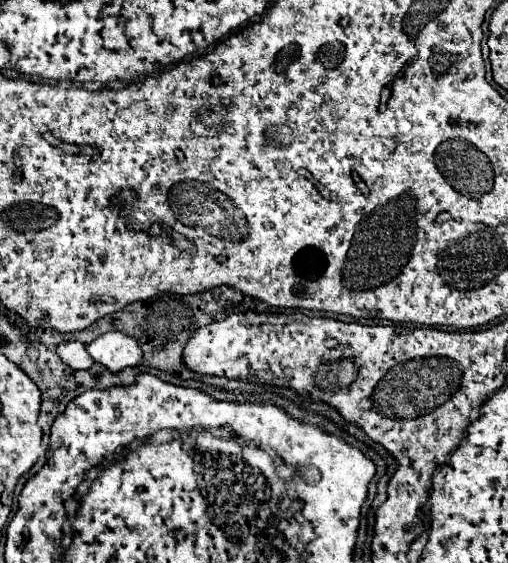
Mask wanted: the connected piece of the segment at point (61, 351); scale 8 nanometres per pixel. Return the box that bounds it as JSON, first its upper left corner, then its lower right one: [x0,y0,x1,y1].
[56,341,94,369]

